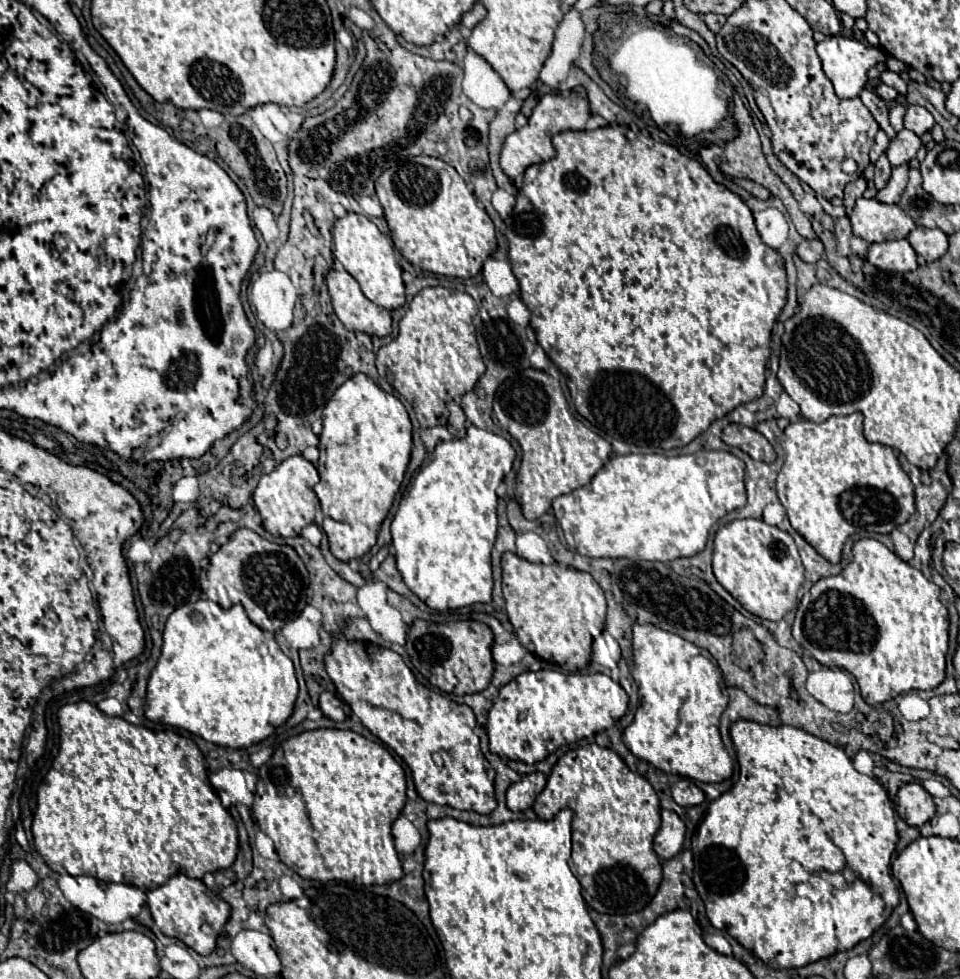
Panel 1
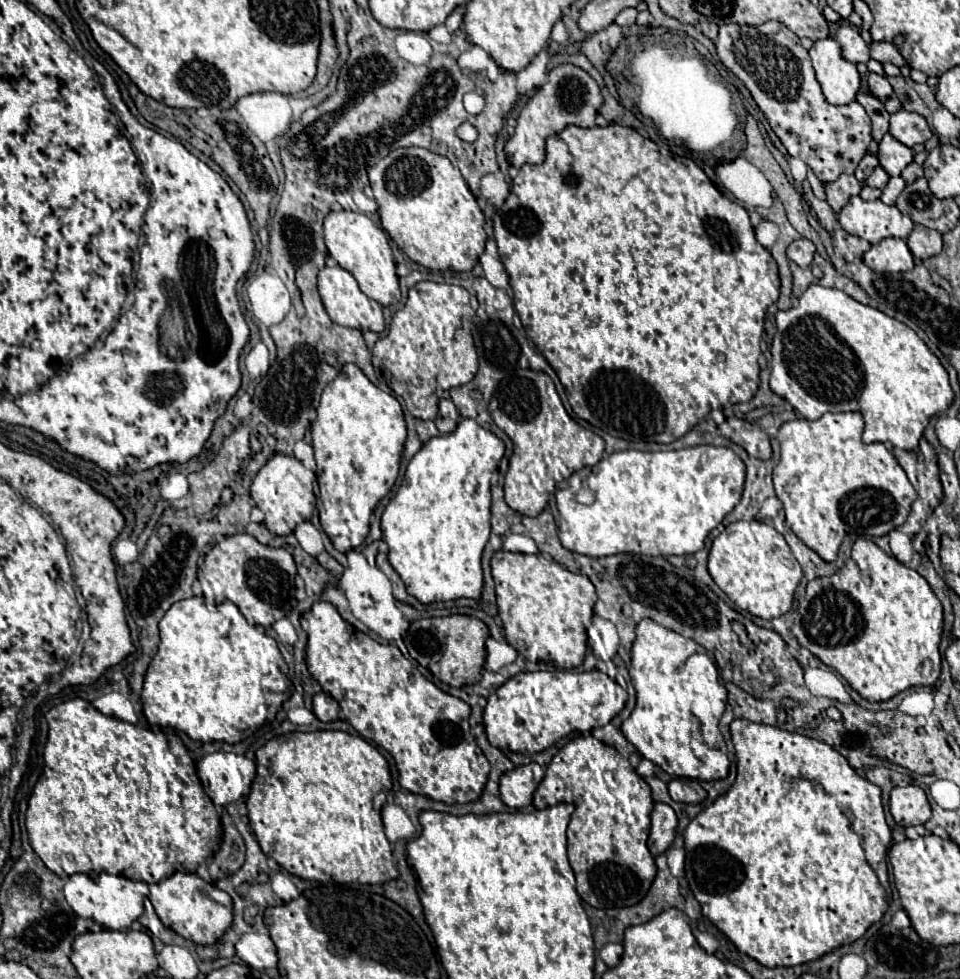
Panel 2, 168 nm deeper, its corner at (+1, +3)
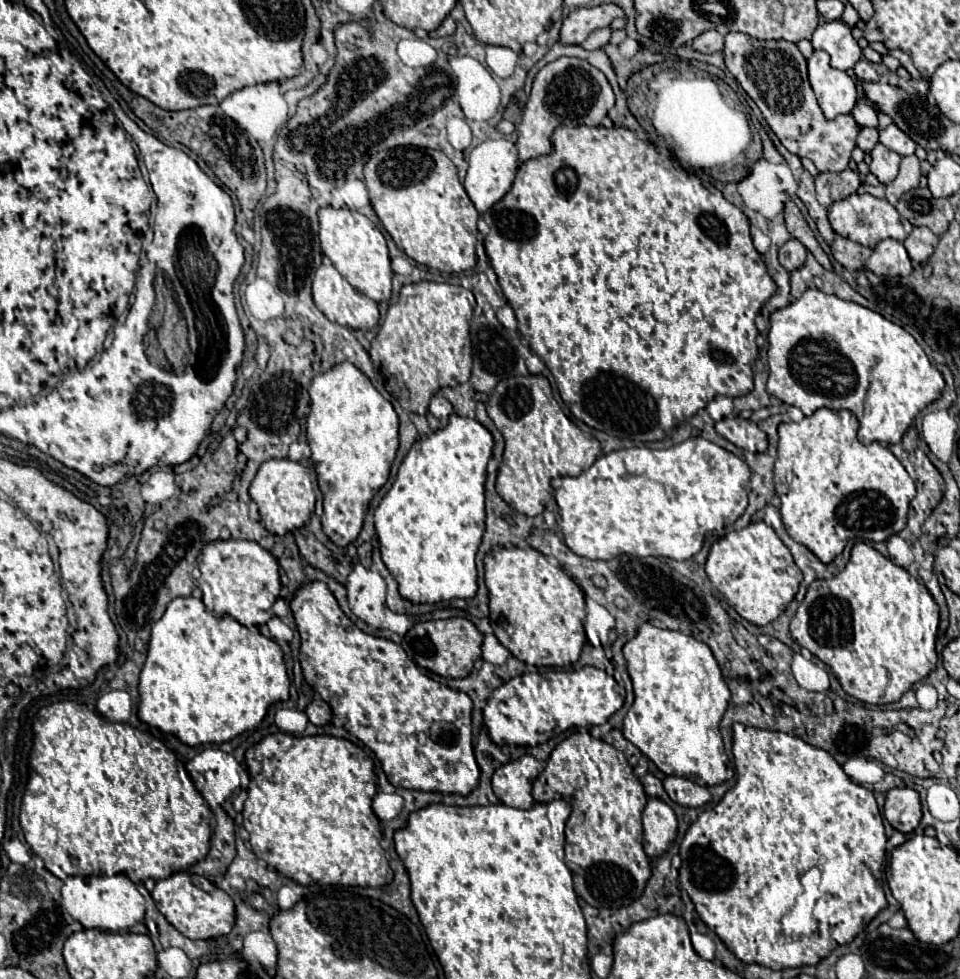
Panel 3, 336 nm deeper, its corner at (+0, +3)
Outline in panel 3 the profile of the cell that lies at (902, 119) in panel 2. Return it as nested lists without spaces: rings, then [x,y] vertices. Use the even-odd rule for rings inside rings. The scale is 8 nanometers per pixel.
[[[894,124],[880,132],[880,144],[884,144],[888,150],[894,150],[900,156],[912,156],[916,150],[916,144]]]

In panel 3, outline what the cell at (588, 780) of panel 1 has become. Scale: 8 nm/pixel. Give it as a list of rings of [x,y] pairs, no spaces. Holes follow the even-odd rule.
[[[574,732],[552,750],[544,772],[534,780],[532,796],[536,802],[562,798],[572,806],[566,822],[566,866],[574,878],[574,892],[582,900],[596,908],[622,908],[640,898],[652,874],[650,860],[642,848],[642,810],[648,798],[622,752],[604,740],[592,738],[588,732]]]

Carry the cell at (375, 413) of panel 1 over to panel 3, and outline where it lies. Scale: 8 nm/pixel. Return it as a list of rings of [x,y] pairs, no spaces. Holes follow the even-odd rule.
[[[342,362],[312,378],[310,388],[310,414],[306,418],[306,438],[312,450],[314,470],[318,474],[318,486],[324,494],[324,532],[340,548],[346,548],[362,530],[364,508],[372,496],[388,480],[392,460],[398,450],[398,416],[392,404],[372,386],[372,382],[354,364]]]

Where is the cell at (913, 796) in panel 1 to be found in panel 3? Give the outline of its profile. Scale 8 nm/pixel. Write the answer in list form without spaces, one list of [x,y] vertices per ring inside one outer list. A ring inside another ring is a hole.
[[[892,788],[886,794],[884,818],[902,834],[912,832],[922,818],[920,796],[912,788]]]

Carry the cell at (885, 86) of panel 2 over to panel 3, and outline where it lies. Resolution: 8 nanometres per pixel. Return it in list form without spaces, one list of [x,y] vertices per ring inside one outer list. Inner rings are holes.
[[[860,58],[860,60],[856,62],[856,66],[854,66],[854,74],[856,74],[860,80],[872,80],[872,82],[880,78],[866,58]]]

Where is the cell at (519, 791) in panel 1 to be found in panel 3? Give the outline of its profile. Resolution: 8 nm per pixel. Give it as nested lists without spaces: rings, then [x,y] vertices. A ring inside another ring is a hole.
[[[522,756],[492,774],[492,790],[508,806],[530,808],[534,804],[532,784],[542,770],[544,762],[538,762],[534,756]]]

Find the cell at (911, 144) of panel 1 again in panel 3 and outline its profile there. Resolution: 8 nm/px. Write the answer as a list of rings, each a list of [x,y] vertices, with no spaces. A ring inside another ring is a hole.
[[[876,144],[870,152],[872,162],[870,162],[870,172],[882,182],[882,184],[890,184],[896,176],[898,176],[898,164],[900,164],[900,156],[894,154],[892,150],[884,148],[882,144]]]

